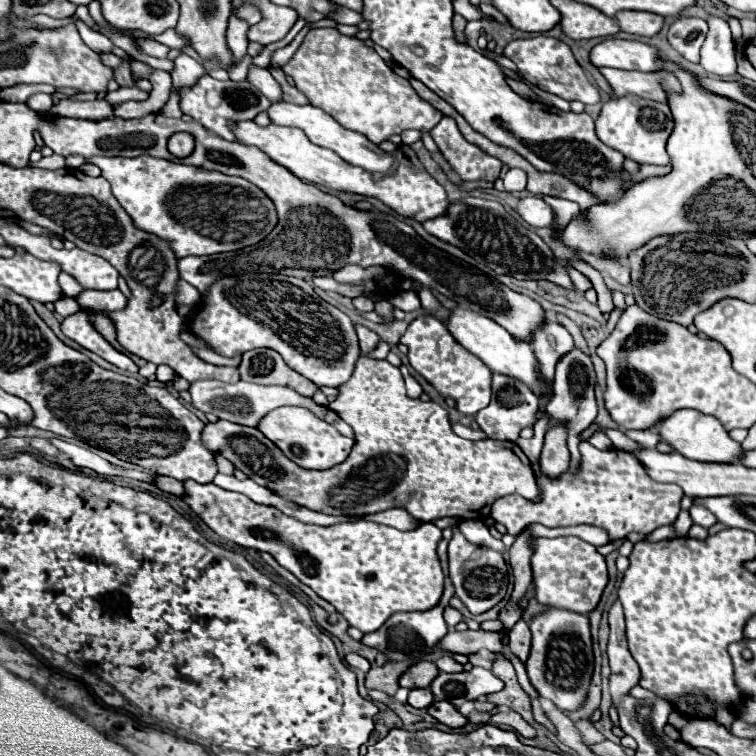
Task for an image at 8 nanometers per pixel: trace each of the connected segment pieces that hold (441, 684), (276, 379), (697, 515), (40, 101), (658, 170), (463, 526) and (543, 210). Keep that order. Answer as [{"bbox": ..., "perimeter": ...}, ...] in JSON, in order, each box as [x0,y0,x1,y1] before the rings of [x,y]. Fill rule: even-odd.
[{"bbox":[431,668,503,708],"perimeter":[[[473,668],[469,672],[459,674],[441,672],[431,682],[431,692],[435,696],[435,701],[447,700],[457,708],[467,700],[477,700],[479,696],[499,692],[501,688],[503,680],[499,680],[485,668]]]},{"bbox":[239,348,317,396],"perimeter":[[[255,348],[251,352],[245,352],[239,364],[239,372],[245,382],[287,384],[303,396],[313,396],[317,388],[311,380],[303,378],[293,368],[289,368],[285,360],[279,356],[279,352],[273,352],[269,348]]]},{"bbox":[689,506,717,528],"perimeter":[[[691,506],[689,514],[691,514],[693,522],[699,524],[699,526],[703,526],[703,528],[711,528],[717,522],[715,516],[707,508],[703,508],[703,506]]]},{"bbox":[27,94,53,110],"perimeter":[[[35,94],[33,98],[27,100],[27,104],[29,104],[33,110],[43,110],[43,108],[49,110],[49,108],[53,106],[53,104],[51,104],[51,96],[47,96],[47,94],[45,94],[45,96],[43,96],[43,94]]]},{"bbox":[637,164,671,180],"perimeter":[[[667,164],[667,166],[641,166],[641,172],[639,172],[639,176],[637,176],[637,180],[643,180],[643,178],[651,178],[651,176],[661,176],[661,174],[667,174],[671,170],[671,166]]]},{"bbox":[459,520,509,554],"perimeter":[[[463,520],[459,522],[459,532],[463,532],[463,536],[471,542],[471,544],[479,544],[479,546],[485,546],[485,548],[491,548],[491,550],[497,550],[501,554],[509,554],[509,548],[501,542],[501,540],[495,540],[487,526],[481,522],[481,520]]]},{"bbox":[517,196,555,226],"perimeter":[[[527,196],[519,202],[517,212],[531,226],[551,226],[555,220],[555,210],[543,202],[539,196]]]}]

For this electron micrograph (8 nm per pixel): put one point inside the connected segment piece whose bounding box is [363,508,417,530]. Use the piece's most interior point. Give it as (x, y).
(395, 517)

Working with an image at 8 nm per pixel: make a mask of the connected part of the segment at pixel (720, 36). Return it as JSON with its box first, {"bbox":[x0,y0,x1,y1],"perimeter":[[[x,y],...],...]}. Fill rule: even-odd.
{"bbox":[701,16,737,76],"perimeter":[[[711,16],[707,20],[709,34],[701,48],[701,66],[717,76],[735,76],[737,74],[737,52],[735,42],[729,30],[727,20]]]}

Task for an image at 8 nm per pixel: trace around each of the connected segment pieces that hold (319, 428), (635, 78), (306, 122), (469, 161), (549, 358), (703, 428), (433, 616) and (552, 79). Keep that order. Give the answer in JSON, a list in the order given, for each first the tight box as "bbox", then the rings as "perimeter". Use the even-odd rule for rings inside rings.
[{"bbox":[257,406,353,470],"perimeter":[[[299,406],[275,408],[257,424],[257,428],[271,442],[275,442],[289,460],[293,460],[301,468],[311,468],[311,470],[325,470],[343,462],[349,456],[351,446],[353,446],[353,438],[339,434],[331,424],[327,424],[325,420],[317,418],[315,414]]]},{"bbox":[599,68,679,102],"perimeter":[[[599,68],[605,80],[613,88],[613,96],[621,98],[627,94],[635,94],[645,100],[667,102],[667,90],[679,92],[679,82],[669,72],[629,72],[629,70],[615,70],[615,68]]]},{"bbox":[267,102,393,174],"perimeter":[[[277,102],[277,104],[271,104],[267,112],[269,112],[269,118],[275,124],[301,128],[313,144],[333,150],[345,162],[349,162],[353,166],[361,166],[361,168],[365,168],[371,174],[375,174],[375,172],[387,174],[391,170],[391,166],[393,166],[393,156],[389,152],[381,150],[377,144],[373,144],[371,140],[367,140],[367,136],[363,136],[361,132],[353,132],[353,130],[343,128],[339,122],[333,120],[333,116],[329,116],[327,112],[323,112],[323,110],[315,108],[315,106],[309,106],[309,104],[307,106],[297,106],[297,104],[289,104],[289,102]]]},{"bbox":[431,116,501,182],"perimeter":[[[443,116],[441,122],[431,130],[431,138],[435,140],[441,154],[447,158],[447,162],[463,180],[495,182],[499,178],[501,162],[469,144],[461,136],[453,118]]]},{"bbox":[531,318,573,380],"perimeter":[[[543,318],[543,324],[531,334],[531,346],[541,364],[541,374],[547,380],[553,380],[555,364],[573,348],[573,338],[565,326],[557,324],[555,320]]]},{"bbox":[653,408,743,462],"perimeter":[[[693,408],[675,410],[671,416],[663,418],[659,424],[655,424],[653,430],[673,450],[677,450],[679,454],[683,454],[683,456],[687,456],[691,460],[701,460],[701,462],[735,462],[743,454],[741,444],[729,438],[727,430],[719,424],[719,420],[715,420],[713,416],[707,416],[707,414],[699,414]]]},{"bbox":[361,540,455,662],"perimeter":[[[441,540],[439,546],[437,546],[437,554],[439,554],[441,567],[445,574],[445,590],[443,590],[443,596],[441,596],[439,604],[435,608],[427,610],[427,612],[401,612],[401,614],[391,616],[387,620],[387,624],[383,624],[379,630],[363,636],[361,642],[365,646],[377,648],[379,652],[383,652],[389,658],[405,658],[405,660],[411,660],[411,662],[421,662],[425,656],[429,656],[439,646],[439,640],[443,640],[443,636],[449,632],[449,626],[447,626],[447,622],[443,618],[443,610],[447,608],[449,600],[455,596],[453,584],[449,580],[447,548],[447,540]],[[425,650],[429,650],[429,654],[423,654]]]},{"bbox":[503,36,599,104],"perimeter":[[[535,36],[529,40],[513,40],[505,46],[503,54],[511,58],[519,70],[519,74],[529,82],[539,86],[545,92],[551,92],[565,100],[581,100],[583,104],[599,102],[599,90],[587,80],[583,68],[577,64],[571,48],[551,36]]]}]

